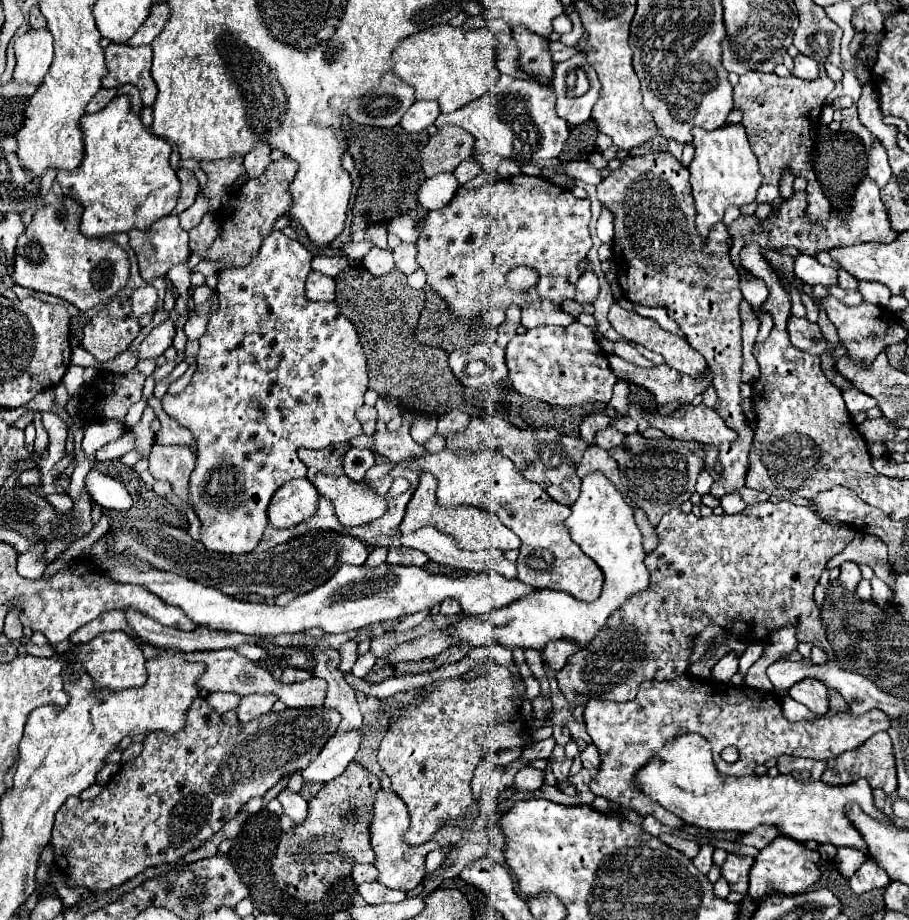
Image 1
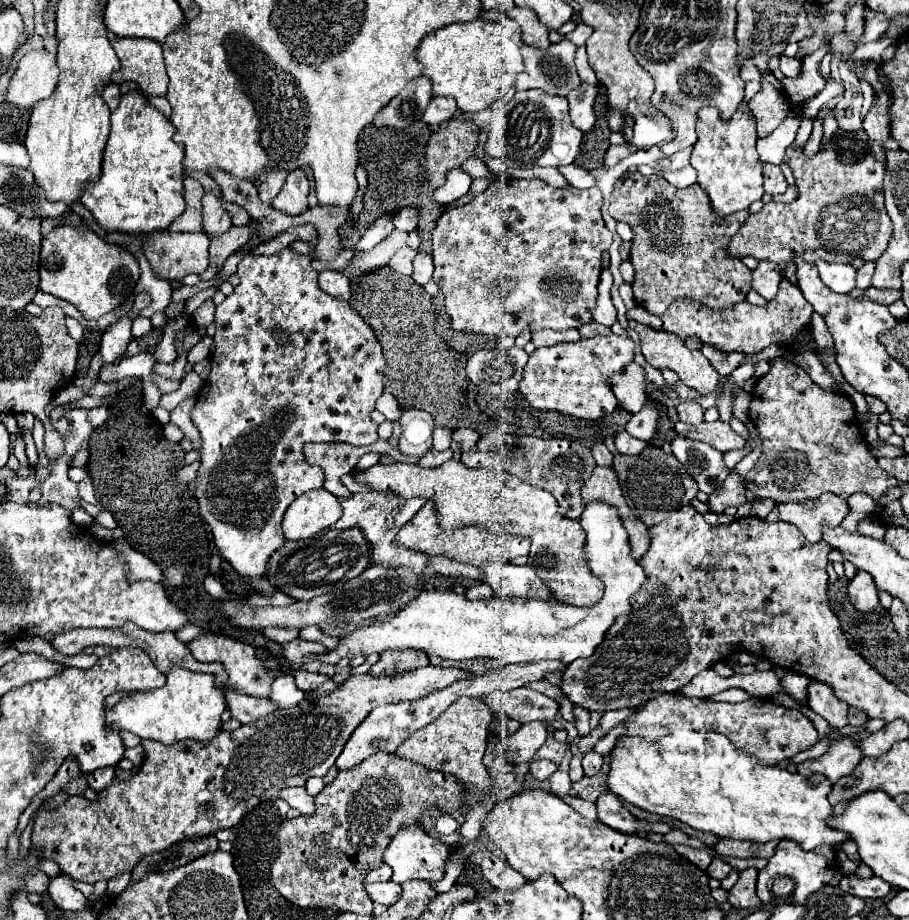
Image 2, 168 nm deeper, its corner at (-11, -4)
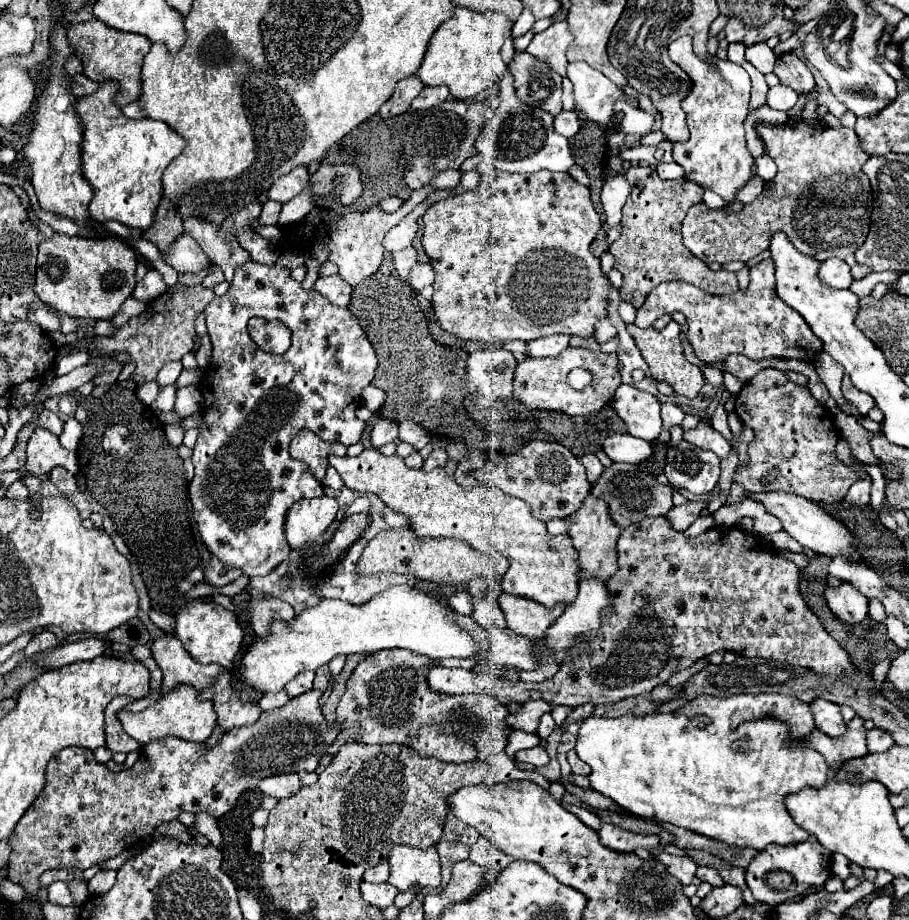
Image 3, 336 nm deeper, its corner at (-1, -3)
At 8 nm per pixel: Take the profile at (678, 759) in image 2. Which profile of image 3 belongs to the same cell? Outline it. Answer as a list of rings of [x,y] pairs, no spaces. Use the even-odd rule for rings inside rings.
[[[653,712],[653,714],[645,714],[645,716],[633,716],[633,714],[625,714],[625,716],[617,716],[617,718],[605,718],[605,716],[591,716],[587,720],[583,720],[583,724],[579,726],[577,732],[577,744],[575,744],[575,752],[577,756],[587,762],[591,766],[591,788],[609,796],[615,804],[619,804],[621,808],[625,808],[631,814],[637,814],[639,818],[645,820],[657,820],[657,822],[669,822],[681,828],[687,828],[691,832],[703,834],[707,838],[713,840],[721,840],[725,844],[733,844],[733,846],[749,846],[755,850],[763,850],[769,844],[797,844],[801,840],[807,838],[807,832],[803,828],[797,828],[797,824],[793,822],[793,818],[789,816],[787,808],[785,808],[785,800],[783,796],[787,796],[789,792],[799,792],[803,786],[821,786],[827,780],[827,772],[829,772],[829,764],[823,758],[823,754],[819,754],[815,748],[809,746],[807,736],[793,736],[793,732],[789,730],[789,726],[775,718],[775,716],[765,716],[765,718],[755,718],[749,722],[739,724],[733,730],[725,730],[719,728],[719,724],[715,724],[711,718],[707,716],[683,716],[677,712]],[[699,722],[705,724],[705,728],[699,728]]]

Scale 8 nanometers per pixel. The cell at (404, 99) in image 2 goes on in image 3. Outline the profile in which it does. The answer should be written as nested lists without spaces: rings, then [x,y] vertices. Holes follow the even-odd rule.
[[[409,76],[409,78],[399,80],[393,96],[381,106],[379,116],[391,118],[391,116],[397,116],[397,114],[407,112],[407,108],[411,106],[413,98],[421,92],[421,88],[423,88],[423,82],[417,76]]]

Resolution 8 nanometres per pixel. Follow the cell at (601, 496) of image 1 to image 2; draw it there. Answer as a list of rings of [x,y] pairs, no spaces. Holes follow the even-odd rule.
[[[601,499],[589,501],[579,521],[587,535],[583,545],[585,559],[605,583],[605,595],[597,605],[577,607],[559,601],[553,593],[547,601],[521,597],[491,597],[485,601],[469,601],[465,595],[451,591],[423,591],[399,613],[381,619],[375,625],[355,629],[347,637],[341,637],[339,647],[329,651],[323,659],[327,663],[337,663],[343,657],[353,657],[359,653],[369,655],[407,647],[433,653],[441,659],[457,661],[491,657],[499,659],[503,665],[539,659],[561,659],[569,665],[577,657],[589,657],[603,641],[605,631],[615,623],[615,619],[631,609],[629,599],[643,587],[647,575],[639,561],[631,555],[629,533],[613,505]]]

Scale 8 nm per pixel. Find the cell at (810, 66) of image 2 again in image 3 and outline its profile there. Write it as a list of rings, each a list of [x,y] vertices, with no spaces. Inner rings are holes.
[[[781,54],[775,62],[775,70],[773,70],[781,84],[797,90],[797,94],[809,94],[815,88],[813,76],[809,72],[809,68],[805,66],[803,60],[799,60],[797,56],[789,54]]]

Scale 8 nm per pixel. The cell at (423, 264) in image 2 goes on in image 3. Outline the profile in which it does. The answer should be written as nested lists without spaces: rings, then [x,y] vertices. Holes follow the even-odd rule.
[[[419,262],[419,264],[413,268],[409,282],[411,282],[411,286],[413,286],[413,288],[421,290],[421,288],[425,288],[425,286],[433,284],[433,278],[435,278],[435,274],[433,274],[433,268],[431,268],[429,264],[423,264],[423,262]]]

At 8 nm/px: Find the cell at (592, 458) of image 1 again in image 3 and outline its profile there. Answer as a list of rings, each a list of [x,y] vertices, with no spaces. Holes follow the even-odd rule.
[[[589,494],[585,498],[585,502],[581,504],[581,508],[573,514],[573,524],[569,526],[569,536],[573,540],[573,548],[577,550],[579,558],[577,558],[577,566],[581,568],[579,580],[585,578],[597,578],[599,582],[607,582],[615,572],[617,572],[617,536],[621,534],[621,528],[613,526],[613,522],[609,520],[607,508],[605,504],[601,504],[601,500],[597,500],[593,494]]]

